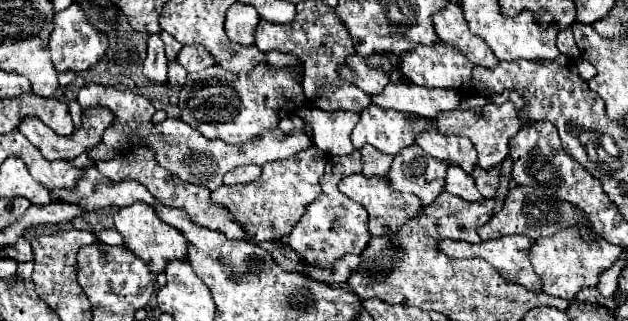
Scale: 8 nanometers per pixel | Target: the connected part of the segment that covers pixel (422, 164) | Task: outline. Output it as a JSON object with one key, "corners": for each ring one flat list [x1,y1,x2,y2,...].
{"corners":[[412,145,394,155,386,179,394,191,412,193,420,203,430,205,444,191,446,167,418,145]]}

